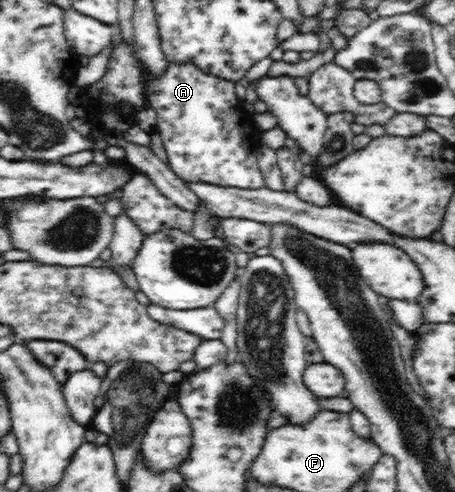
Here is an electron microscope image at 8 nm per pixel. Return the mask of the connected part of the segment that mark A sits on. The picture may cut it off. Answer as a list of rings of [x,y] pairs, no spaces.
[[[169,61],[167,70],[161,76],[148,78],[148,73],[145,76],[146,104],[156,112],[156,131],[163,139],[168,165],[179,178],[186,183],[206,182],[239,189],[257,190],[266,187],[257,162],[261,130],[252,121],[253,109],[246,106],[246,102],[241,101],[235,92],[235,82],[205,74],[192,62],[175,64]]]

